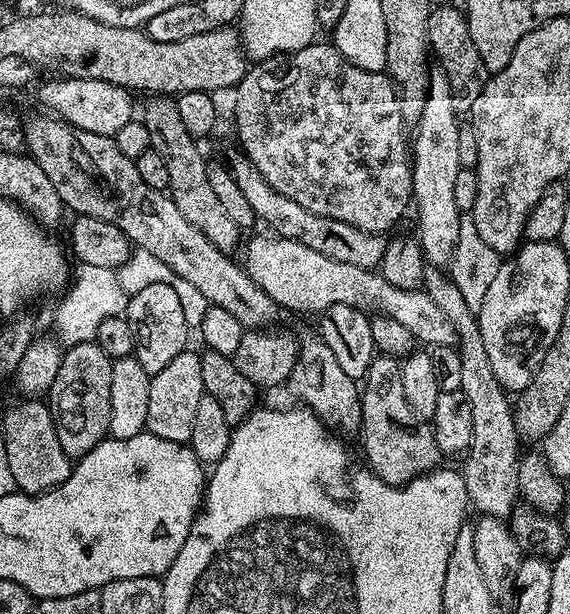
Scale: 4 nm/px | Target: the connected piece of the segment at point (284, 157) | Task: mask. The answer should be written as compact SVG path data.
M309 43L301 50L284 55L282 58L272 58L248 67L243 80L233 92L235 95L235 128L239 131L240 142L243 143L242 151L251 160L253 166L264 175L265 181L269 182L274 190L280 191L286 198L293 199L306 210L311 210L313 214L347 222L361 231L388 233L387 230L402 218L403 211L406 208L408 211L413 200L411 195L411 157L413 152L409 147L409 124L403 118L399 89L395 87L394 80L386 71L370 72L364 68L358 68L356 64L348 64L340 57L334 43L319 43Z

